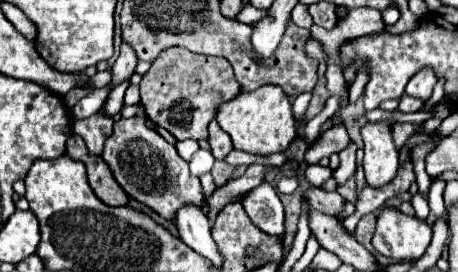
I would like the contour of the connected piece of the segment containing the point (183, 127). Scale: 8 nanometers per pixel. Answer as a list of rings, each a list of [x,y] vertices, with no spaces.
[[[186,48],[162,50],[140,82],[140,102],[146,116],[156,126],[162,126],[176,136],[176,140],[206,138],[208,124],[214,120],[218,104],[234,98],[238,92],[240,84],[236,82],[228,60],[186,52]]]

